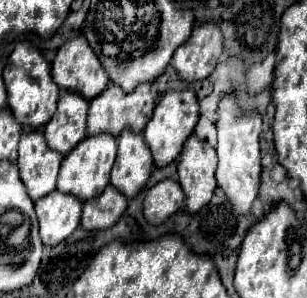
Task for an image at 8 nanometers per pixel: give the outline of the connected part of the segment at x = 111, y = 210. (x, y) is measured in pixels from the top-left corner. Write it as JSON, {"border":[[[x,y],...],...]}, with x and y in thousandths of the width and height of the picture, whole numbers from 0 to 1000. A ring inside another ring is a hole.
{"border":[[[352,621],[326,654],[274,674],[267,762],[287,775],[345,768],[391,735],[410,688],[417,668],[391,641],[378,641],[378,628]]]}

